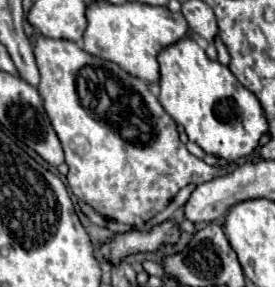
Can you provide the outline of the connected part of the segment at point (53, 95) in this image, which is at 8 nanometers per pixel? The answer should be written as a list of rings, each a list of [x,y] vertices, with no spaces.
[[[42,35],[36,39],[34,55],[40,69],[38,91],[70,167],[68,185],[102,217],[142,225],[160,213],[182,187],[236,169],[236,163],[212,167],[190,155],[180,141],[174,119],[162,109],[148,85],[118,65],[86,53],[72,41]]]

